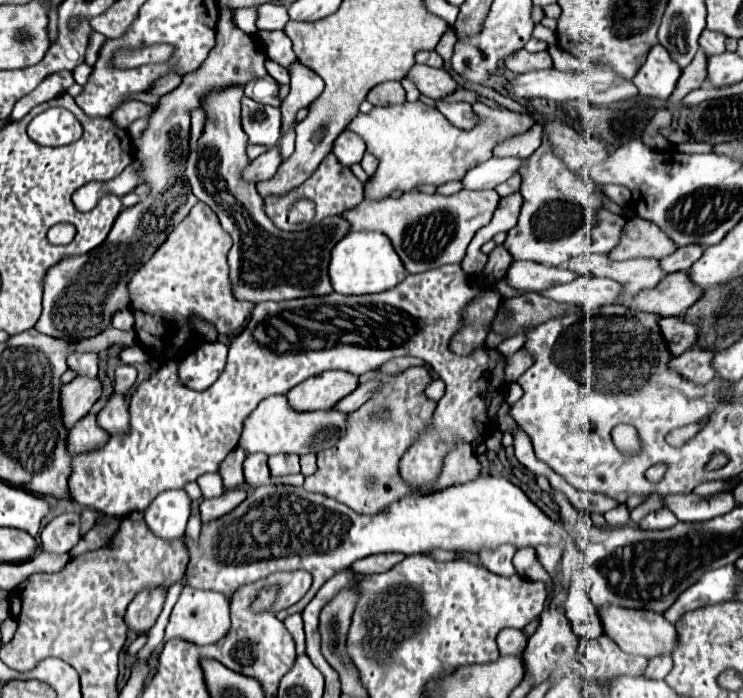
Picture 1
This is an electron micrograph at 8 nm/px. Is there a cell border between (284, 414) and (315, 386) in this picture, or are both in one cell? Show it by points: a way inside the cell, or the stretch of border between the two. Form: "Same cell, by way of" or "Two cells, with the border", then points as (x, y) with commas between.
Two cells, with the border (286, 394), (290, 407), (299, 412), (330, 410), (334, 408)

